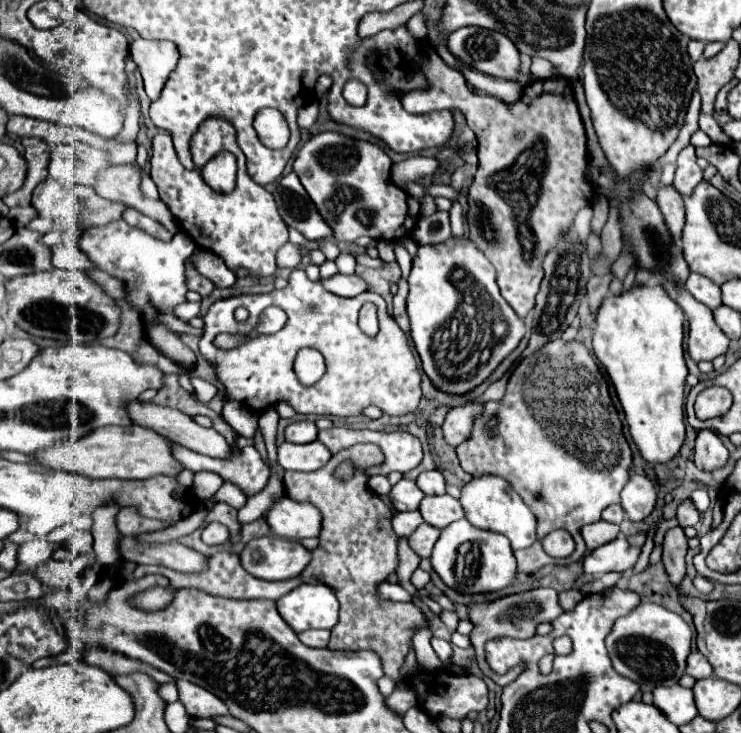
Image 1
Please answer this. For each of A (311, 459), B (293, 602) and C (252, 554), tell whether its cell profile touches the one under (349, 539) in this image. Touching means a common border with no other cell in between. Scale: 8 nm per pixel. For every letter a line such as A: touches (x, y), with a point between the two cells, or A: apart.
A: touches (309, 471)
B: touches (333, 592)
C: touches (307, 565)

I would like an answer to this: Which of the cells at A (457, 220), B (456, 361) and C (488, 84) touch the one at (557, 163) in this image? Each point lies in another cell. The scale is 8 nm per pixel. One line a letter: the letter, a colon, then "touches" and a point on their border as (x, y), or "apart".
A: touches (465, 224)
B: touches (507, 303)
C: touches (499, 98)

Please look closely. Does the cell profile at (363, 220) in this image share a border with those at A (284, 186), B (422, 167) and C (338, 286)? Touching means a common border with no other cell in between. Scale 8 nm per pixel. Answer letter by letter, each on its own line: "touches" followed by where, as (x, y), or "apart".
A: touches (313, 203)
B: touches (393, 181)
C: apart

